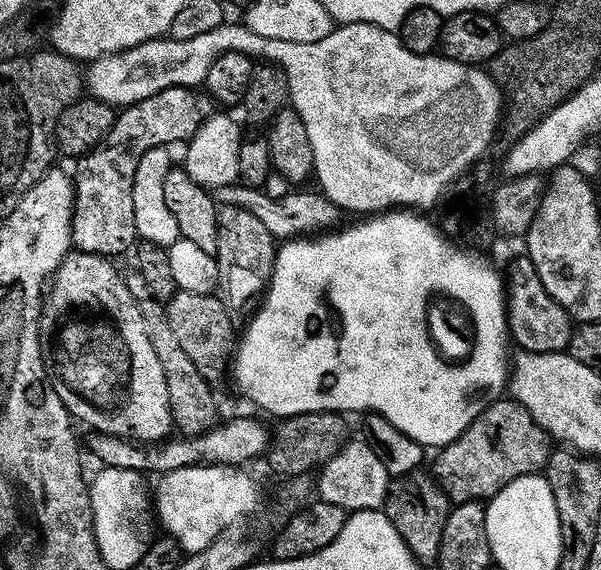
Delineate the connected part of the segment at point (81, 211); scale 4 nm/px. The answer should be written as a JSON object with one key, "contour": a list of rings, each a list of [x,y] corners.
{"contour":[[[173,85],[164,91],[156,91],[156,95],[148,95],[148,99],[140,99],[136,103],[125,106],[115,116],[108,135],[89,153],[77,158],[78,174],[73,174],[74,216],[71,219],[71,239],[75,250],[84,253],[98,253],[101,257],[117,258],[117,253],[128,254],[135,248],[139,240],[136,231],[136,211],[132,211],[132,183],[136,179],[136,167],[140,167],[140,159],[144,151],[152,151],[152,147],[161,145],[173,146],[173,141],[189,142],[191,135],[211,116],[212,101],[205,92],[194,87]]]}

